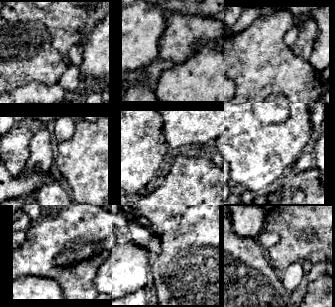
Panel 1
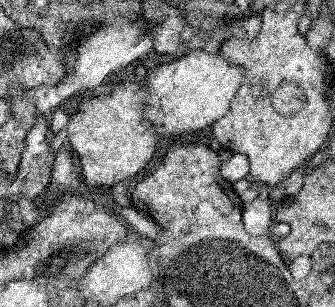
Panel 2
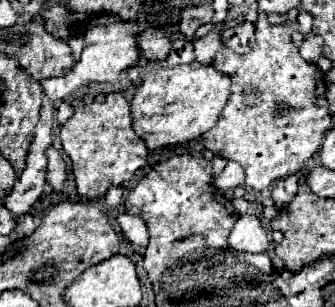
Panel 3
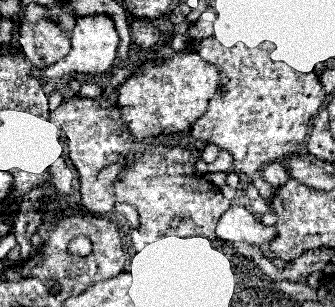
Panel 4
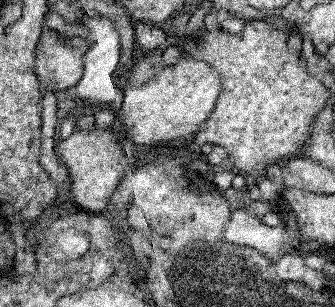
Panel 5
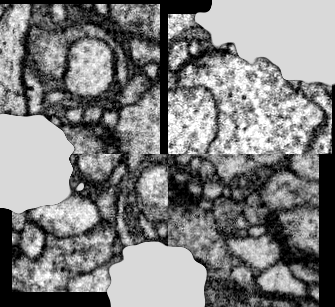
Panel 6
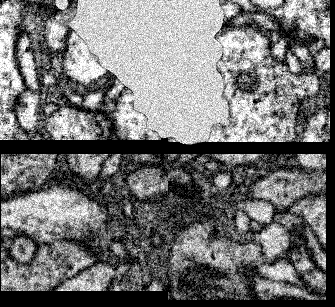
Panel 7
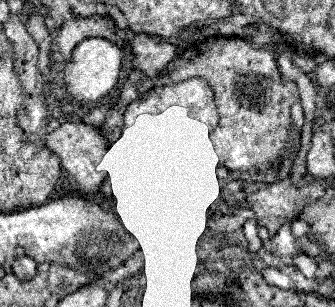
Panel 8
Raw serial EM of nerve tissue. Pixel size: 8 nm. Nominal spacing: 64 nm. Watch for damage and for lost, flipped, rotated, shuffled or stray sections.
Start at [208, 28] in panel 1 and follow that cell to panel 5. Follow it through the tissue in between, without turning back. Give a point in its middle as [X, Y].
[148, 37]

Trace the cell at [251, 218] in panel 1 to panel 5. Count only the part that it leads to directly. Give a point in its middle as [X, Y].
[246, 230]

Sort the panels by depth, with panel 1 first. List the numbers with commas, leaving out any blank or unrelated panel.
1, 2, 3, 4, 5, 6, 7, 8

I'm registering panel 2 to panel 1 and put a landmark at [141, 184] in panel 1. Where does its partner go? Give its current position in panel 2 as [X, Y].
[139, 168]

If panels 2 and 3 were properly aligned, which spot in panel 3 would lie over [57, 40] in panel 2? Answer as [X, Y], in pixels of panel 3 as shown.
[64, 32]

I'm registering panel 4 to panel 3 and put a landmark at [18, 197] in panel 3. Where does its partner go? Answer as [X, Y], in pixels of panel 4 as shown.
[27, 210]

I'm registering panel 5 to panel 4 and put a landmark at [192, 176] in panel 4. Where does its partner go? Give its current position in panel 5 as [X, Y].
[197, 178]

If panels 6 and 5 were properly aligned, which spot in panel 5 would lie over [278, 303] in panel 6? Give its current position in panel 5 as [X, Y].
[291, 292]

